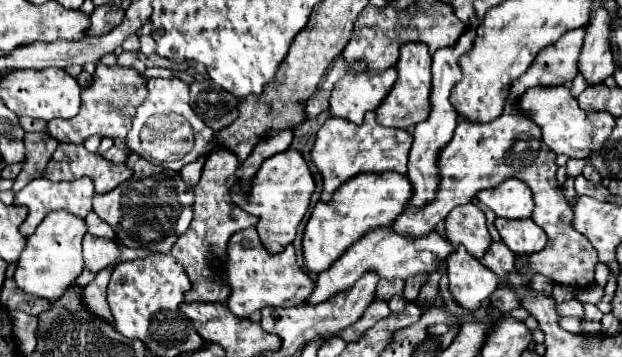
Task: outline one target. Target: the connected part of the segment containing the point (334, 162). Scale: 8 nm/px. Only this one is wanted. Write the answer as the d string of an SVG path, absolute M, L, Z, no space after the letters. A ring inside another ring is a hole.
M375 112L365 114L361 126L353 126L353 122L345 122L345 118L329 118L315 140L311 158L323 176L323 194L321 200L329 202L333 192L357 176L359 172L385 172L393 170L405 174L409 160L409 146L413 144L413 136L401 128L385 128L375 120Z

